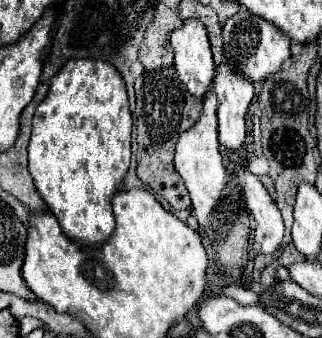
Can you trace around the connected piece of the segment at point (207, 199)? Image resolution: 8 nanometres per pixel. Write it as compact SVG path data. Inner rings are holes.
M213 88L211 92L207 92L207 96L203 96L203 110L199 120L187 132L179 134L179 140L175 146L175 170L181 174L191 194L191 206L193 206L195 218L199 220L201 226L209 228L211 224L209 216L213 214L221 198L221 190L227 184L227 168L223 162L223 154L219 150L219 138L217 138L217 100L215 100Z

